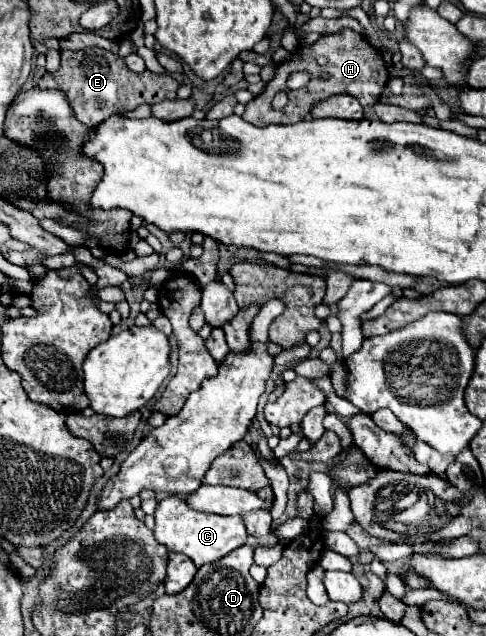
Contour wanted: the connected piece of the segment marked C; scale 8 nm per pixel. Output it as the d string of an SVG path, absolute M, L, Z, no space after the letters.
M167 496L155 508L155 540L167 546L169 552L181 552L193 560L197 568L213 564L215 560L227 556L235 548L243 546L247 540L247 528L241 516L215 516L207 512L193 510L185 498Z

